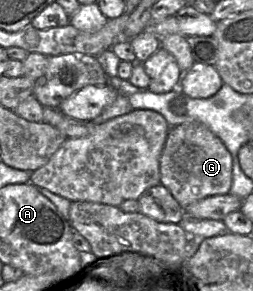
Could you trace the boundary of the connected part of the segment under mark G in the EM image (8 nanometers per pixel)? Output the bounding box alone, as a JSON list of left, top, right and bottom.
[160,122,232,209]

